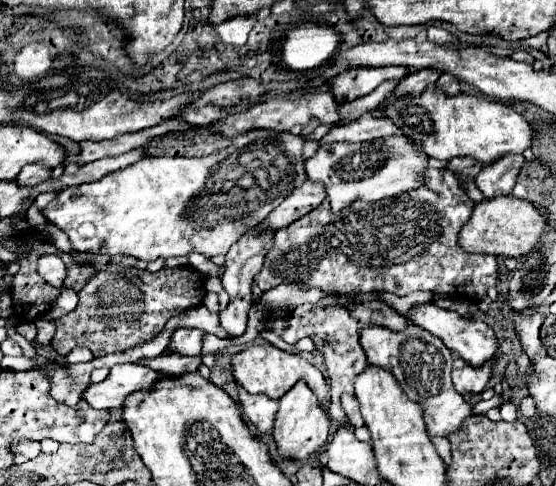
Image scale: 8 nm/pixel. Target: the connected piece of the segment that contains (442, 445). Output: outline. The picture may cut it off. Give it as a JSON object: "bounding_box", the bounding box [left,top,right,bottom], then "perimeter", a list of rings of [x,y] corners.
{"bounding_box":[431,436,451,464],"perimeter":[[[433,436],[431,438],[431,442],[435,444],[435,448],[437,448],[437,452],[439,452],[439,456],[445,460],[445,464],[449,464],[451,462],[451,450],[449,450],[449,440],[445,438],[445,436]]]}

